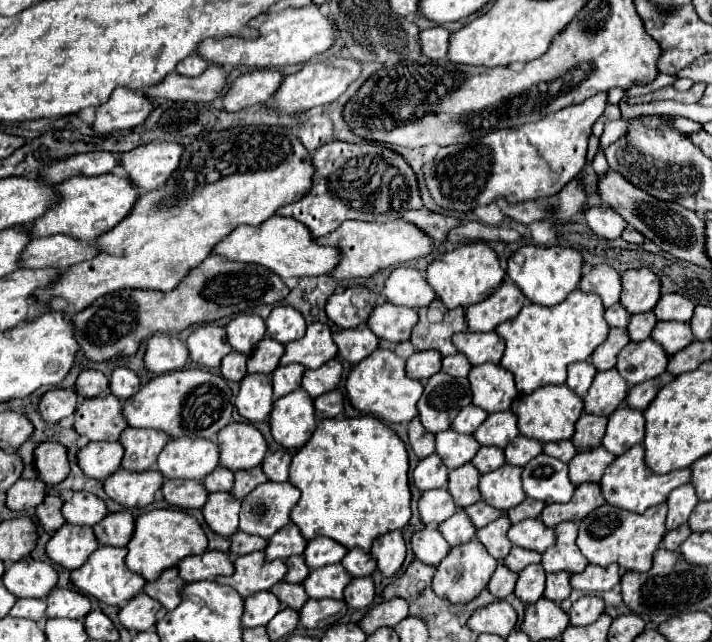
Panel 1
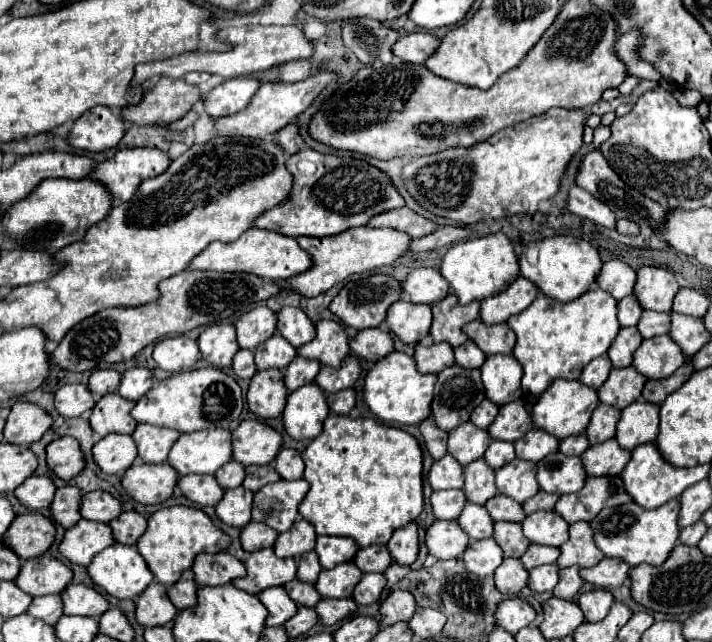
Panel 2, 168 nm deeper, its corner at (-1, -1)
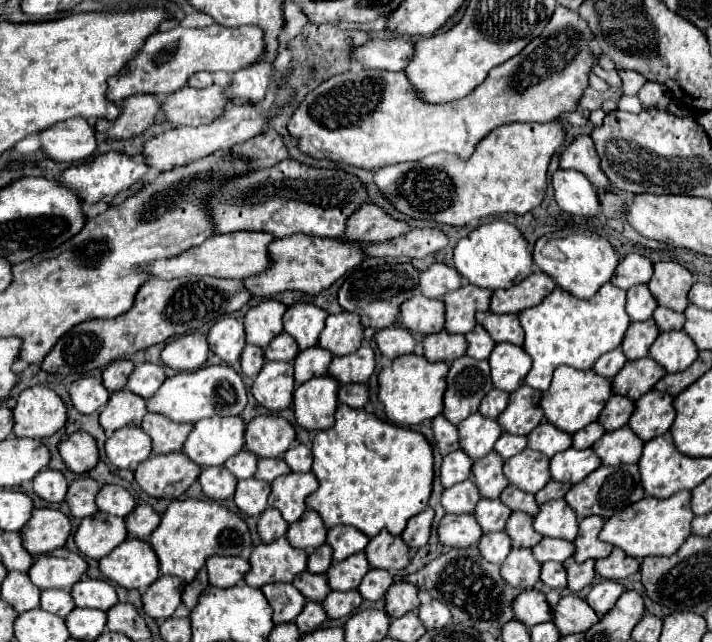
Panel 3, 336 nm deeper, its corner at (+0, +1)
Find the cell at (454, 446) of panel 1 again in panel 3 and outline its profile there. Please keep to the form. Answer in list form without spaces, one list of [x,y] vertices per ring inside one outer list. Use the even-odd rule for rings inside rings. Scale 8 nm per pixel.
[[[476,412],[470,418],[462,420],[462,424],[458,424],[458,432],[460,432],[460,448],[472,460],[478,460],[494,448],[494,442],[502,434],[502,428],[496,424],[496,420],[482,418]]]

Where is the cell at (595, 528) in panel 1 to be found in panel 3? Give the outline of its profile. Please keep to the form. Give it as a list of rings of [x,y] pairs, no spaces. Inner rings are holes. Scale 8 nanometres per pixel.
[[[682,490],[682,494],[674,494],[666,500],[646,496],[640,502],[610,516],[600,530],[600,540],[616,548],[622,548],[628,556],[638,560],[644,556],[672,556],[682,546],[682,542],[690,536],[692,518],[694,514],[690,510],[688,490]]]

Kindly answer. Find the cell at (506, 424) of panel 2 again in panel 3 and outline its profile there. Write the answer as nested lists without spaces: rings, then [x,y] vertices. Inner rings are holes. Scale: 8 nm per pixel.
[[[522,384],[516,392],[510,394],[506,410],[498,416],[498,424],[508,434],[530,434],[542,422],[542,410],[538,406],[538,398],[542,392]]]

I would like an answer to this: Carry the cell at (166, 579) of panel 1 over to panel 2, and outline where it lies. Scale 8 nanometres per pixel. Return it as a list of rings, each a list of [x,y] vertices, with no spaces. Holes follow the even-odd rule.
[[[193,570],[183,572],[181,580],[169,588],[169,598],[175,604],[175,608],[185,610],[197,604],[197,584],[195,584],[195,574]]]

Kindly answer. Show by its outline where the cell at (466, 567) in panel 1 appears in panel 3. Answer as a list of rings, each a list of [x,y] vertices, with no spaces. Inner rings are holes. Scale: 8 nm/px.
[[[494,532],[494,534],[484,534],[478,542],[478,550],[484,560],[492,564],[502,564],[508,552],[512,550],[512,542],[504,532]]]

